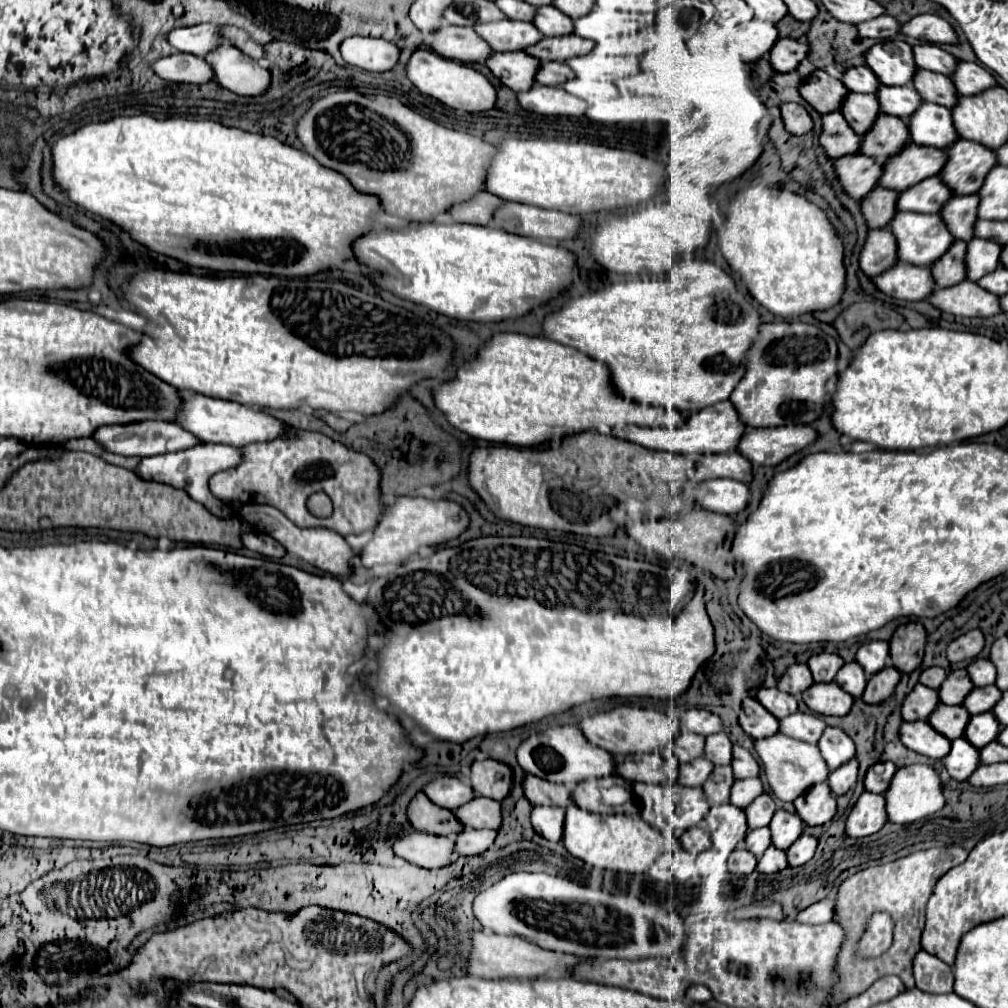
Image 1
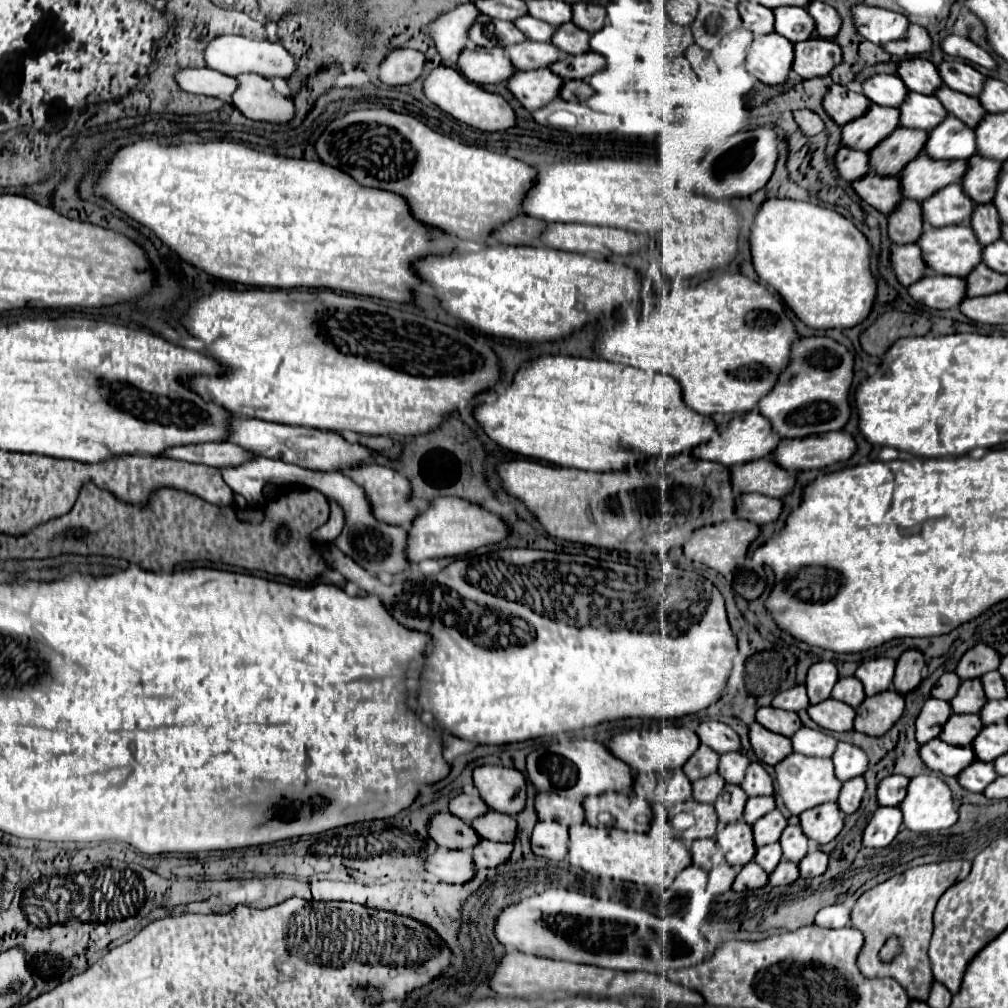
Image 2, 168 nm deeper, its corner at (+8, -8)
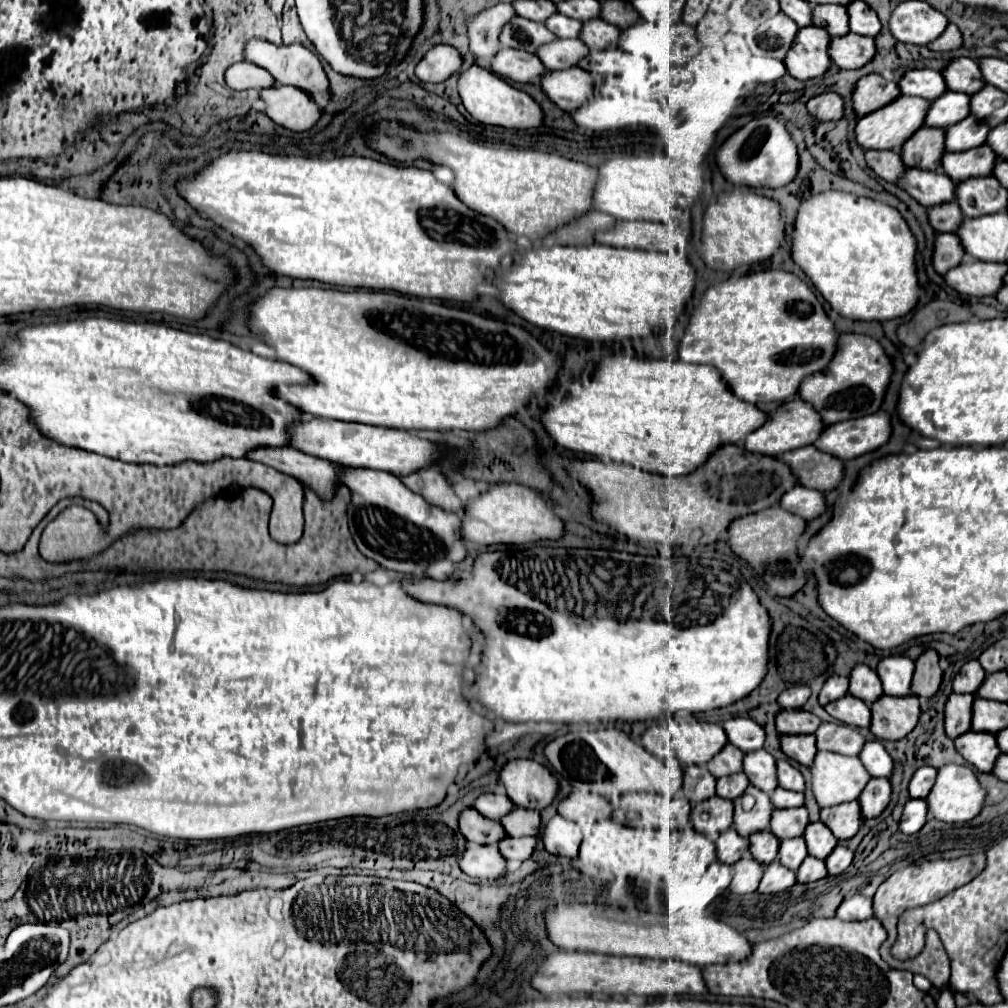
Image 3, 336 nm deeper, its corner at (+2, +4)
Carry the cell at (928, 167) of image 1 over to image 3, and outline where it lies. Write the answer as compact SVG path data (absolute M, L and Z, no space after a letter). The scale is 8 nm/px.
M989 145L959 153L943 153L939 161L939 173L951 177L953 181L965 181L967 177L991 175L991 165L995 165L995 161L997 155Z

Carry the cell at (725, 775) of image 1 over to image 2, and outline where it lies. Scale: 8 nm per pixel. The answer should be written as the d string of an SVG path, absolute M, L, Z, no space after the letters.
M725 785L725 791L715 801L715 809L721 825L729 825L733 821L743 821L743 811L747 803L747 793L737 785Z

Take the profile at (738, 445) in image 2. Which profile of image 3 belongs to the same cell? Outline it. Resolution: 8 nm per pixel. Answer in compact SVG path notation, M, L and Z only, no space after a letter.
M793 399L785 405L779 405L775 411L771 411L769 419L759 429L755 429L753 433L749 433L745 437L743 447L751 453L761 453L761 455L775 457L775 455L781 455L785 451L811 445L815 441L817 433L821 433L821 429L823 429L823 423L819 421L819 415L811 409L811 405L803 403L801 399Z

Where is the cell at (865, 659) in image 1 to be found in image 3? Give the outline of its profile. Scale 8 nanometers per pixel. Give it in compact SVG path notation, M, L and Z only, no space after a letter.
M905 655L885 657L875 667L875 671L883 683L883 691L893 697L903 697L903 695L911 693L909 683L911 683L913 669L915 669L915 663Z

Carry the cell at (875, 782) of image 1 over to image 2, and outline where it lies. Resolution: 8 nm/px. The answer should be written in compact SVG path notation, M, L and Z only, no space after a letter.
M891 775L891 777L883 779L879 783L879 789L877 789L879 803L881 805L891 805L891 807L901 805L901 801L905 799L907 785L909 785L909 779L901 777L901 775Z

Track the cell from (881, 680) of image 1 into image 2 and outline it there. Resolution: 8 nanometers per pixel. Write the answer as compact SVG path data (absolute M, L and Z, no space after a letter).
M885 691L875 697L867 697L857 707L855 731L877 737L885 735L903 715L905 699L897 691Z

